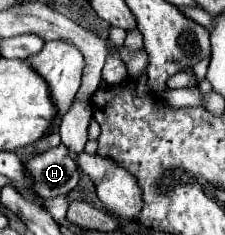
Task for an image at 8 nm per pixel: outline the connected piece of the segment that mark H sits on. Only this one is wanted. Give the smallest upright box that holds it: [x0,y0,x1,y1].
[28,145,78,199]

